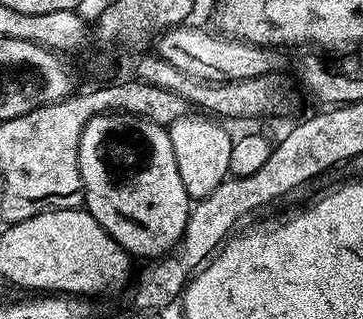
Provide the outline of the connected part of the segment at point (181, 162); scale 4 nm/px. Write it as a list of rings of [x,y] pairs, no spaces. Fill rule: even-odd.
[[[188,112],[169,127],[173,140],[173,156],[177,156],[181,181],[185,183],[185,192],[192,200],[209,196],[209,192],[213,192],[213,188],[217,188],[231,174],[229,160],[233,152],[233,134],[222,125],[226,126],[206,113]]]

